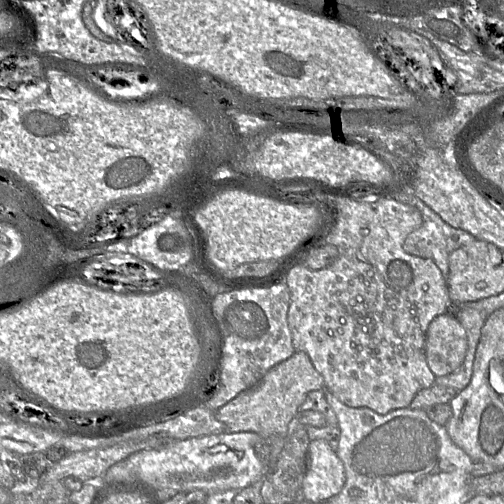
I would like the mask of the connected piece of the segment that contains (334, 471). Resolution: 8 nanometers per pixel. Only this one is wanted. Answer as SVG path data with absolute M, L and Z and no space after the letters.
M311 440L308 448L308 468L302 485L304 498L312 503L324 503L337 496L344 484L345 469L337 452L325 440Z

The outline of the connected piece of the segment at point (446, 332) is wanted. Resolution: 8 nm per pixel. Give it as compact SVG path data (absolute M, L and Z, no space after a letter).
M449 312L435 317L426 332L425 355L436 377L456 371L463 363L468 342L464 327Z

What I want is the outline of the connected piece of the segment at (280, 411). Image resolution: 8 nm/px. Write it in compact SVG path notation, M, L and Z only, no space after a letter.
M295 351L285 361L271 368L253 388L240 393L213 412L231 432L255 432L264 440L285 437L288 425L299 415L299 408L309 392L323 390L325 381L305 352Z

